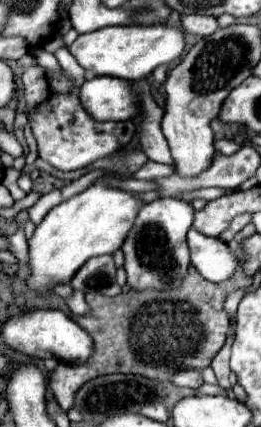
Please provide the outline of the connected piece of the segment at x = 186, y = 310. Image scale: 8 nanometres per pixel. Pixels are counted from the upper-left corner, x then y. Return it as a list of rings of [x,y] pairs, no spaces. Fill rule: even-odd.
[[[191,265],[183,285],[169,291],[127,291],[117,297],[103,297],[99,293],[87,293],[85,301],[91,307],[91,315],[73,319],[93,337],[95,353],[85,365],[59,363],[51,373],[49,387],[63,411],[69,411],[75,401],[75,393],[87,381],[109,373],[137,373],[155,379],[169,379],[177,369],[193,367],[205,369],[211,365],[215,353],[223,347],[229,331],[229,317],[223,313],[225,295],[243,287],[243,275],[239,271],[223,281],[211,283],[203,279]]]

